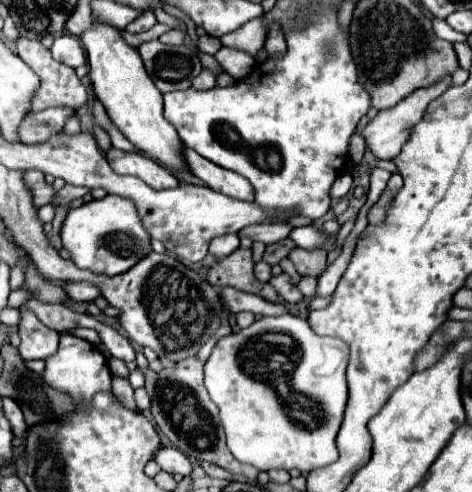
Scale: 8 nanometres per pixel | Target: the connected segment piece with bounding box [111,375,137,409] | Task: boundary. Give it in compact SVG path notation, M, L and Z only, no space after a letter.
M113 375L111 385L113 385L113 393L115 393L115 397L117 397L125 407L133 407L133 409L137 409L137 407L135 407L135 401L133 401L133 387L129 385L127 379Z

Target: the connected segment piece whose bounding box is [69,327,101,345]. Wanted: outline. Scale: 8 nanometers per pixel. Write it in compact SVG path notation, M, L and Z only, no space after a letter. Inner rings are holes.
M77 327L77 329L71 329L69 333L71 333L71 335L77 335L77 337L81 337L81 339L85 339L85 341L89 341L89 343L93 343L93 345L101 343L99 335L97 335L93 329L83 329L83 327Z

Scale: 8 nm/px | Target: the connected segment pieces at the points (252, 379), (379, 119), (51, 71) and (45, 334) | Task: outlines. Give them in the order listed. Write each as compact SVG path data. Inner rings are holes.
M295 315L261 317L239 333L221 337L205 363L205 387L219 407L233 457L259 471L299 469L309 473L331 465L337 459L335 437L349 395L345 367L347 345L341 339L317 335L305 319ZM279 383L291 383L295 391L307 391L307 395L323 399L327 419L323 419L319 431L303 431L303 427L287 423L287 415L279 411L279 395L275 395Z
M445 75L445 77L443 77L441 81L437 81L435 85L423 87L423 89L417 89L417 91L409 93L409 95L407 95L405 99L401 99L395 107L379 111L379 113L367 123L367 127L361 131L361 135L363 135L363 139L367 141L367 145L369 145L369 149L373 151L373 155L375 155L377 159L393 159L395 155L399 155L399 151L401 151L401 147L407 143L407 137L411 135L413 127L415 127L415 125L421 121L421 117L425 115L427 105L429 105L435 97L439 97L439 93L443 93L449 85L451 85L451 75Z
M15 39L15 47L17 47L17 55L39 75L41 79L41 87L39 91L35 93L33 97L33 103L31 103L31 111L41 111L41 109L47 109L47 107L69 107L73 111L77 111L81 105L87 103L87 91L83 87L83 83L79 81L79 77L75 75L75 69L55 61L51 57L51 51L45 49L39 41L31 41L31 39Z
M19 307L19 335L21 335L21 345L19 353L23 359L47 359L57 351L59 345L59 333L45 327L33 311L27 307Z

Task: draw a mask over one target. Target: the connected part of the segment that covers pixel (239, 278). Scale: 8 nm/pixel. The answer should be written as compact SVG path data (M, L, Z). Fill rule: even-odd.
M235 249L231 255L217 259L213 267L209 267L207 273L207 283L209 285L229 285L235 287L239 291L247 291L247 293L255 293L267 301L281 301L277 291L269 285L269 283L261 283L259 279L255 279L255 261L251 257L251 249Z

